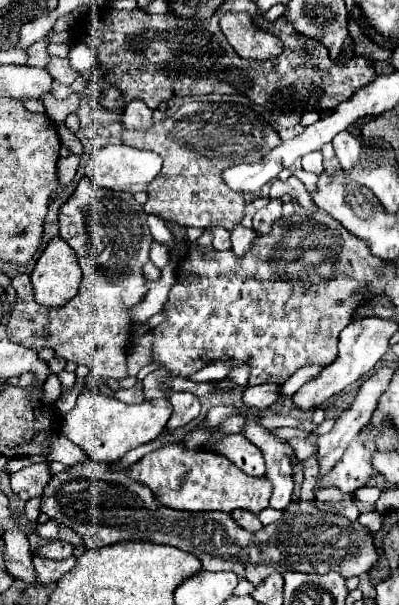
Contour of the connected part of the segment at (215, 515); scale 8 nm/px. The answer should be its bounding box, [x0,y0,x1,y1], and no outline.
[39,460,377,584]

